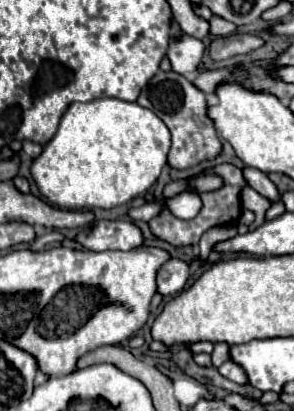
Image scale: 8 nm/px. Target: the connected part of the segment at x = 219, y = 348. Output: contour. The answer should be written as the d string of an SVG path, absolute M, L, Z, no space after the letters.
M217 343L211 357L213 357L213 365L215 365L215 367L221 367L225 361L231 359L231 355L229 355L229 345L227 345L227 343Z

